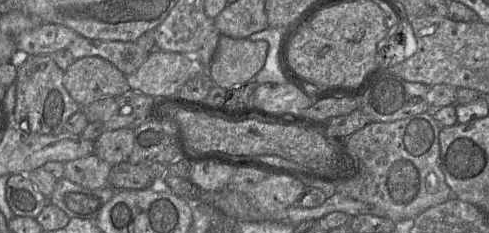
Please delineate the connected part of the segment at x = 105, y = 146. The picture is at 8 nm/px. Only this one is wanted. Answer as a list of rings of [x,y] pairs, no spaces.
[[[132,129],[106,130],[94,141],[94,154],[114,166],[128,161],[133,141]]]

